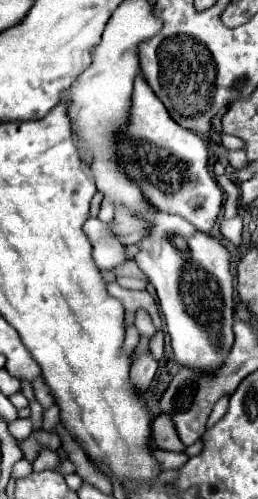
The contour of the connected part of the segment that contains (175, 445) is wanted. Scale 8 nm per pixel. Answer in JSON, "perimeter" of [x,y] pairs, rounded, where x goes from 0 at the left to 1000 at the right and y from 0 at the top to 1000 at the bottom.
{"perimeter":[[[636,828],[597,840],[597,852],[589,852],[589,880],[597,880],[605,896],[620,896],[620,900],[713,904],[713,888],[698,884],[667,840],[651,840],[651,832],[636,832]]]}

